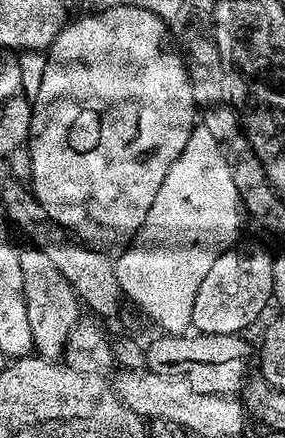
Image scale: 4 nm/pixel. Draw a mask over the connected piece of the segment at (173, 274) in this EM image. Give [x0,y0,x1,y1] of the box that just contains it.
[113,127,241,333]

